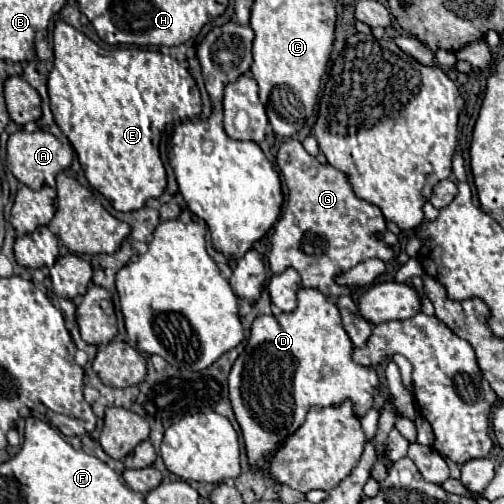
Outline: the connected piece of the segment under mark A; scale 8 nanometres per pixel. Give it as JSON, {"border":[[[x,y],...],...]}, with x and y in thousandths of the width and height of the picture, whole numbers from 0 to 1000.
{"border":[[[38,258],[30,266],[18,270],[14,282],[14,329],[26,341],[26,349],[58,369],[62,377],[77,377],[85,369],[101,369],[109,373],[109,349],[125,337],[133,337],[145,321],[145,294],[137,286],[125,286],[121,278],[113,278],[101,262],[89,258],[73,258],[73,262],[50,262]]]}

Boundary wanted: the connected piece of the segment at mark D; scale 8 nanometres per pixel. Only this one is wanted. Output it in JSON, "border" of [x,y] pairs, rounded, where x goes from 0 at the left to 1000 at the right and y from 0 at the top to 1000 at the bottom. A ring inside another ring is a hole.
{"border":[[[597,571],[589,583],[589,611],[573,623],[558,627],[510,627],[498,647],[498,667],[490,675],[486,694],[466,714],[454,738],[454,786],[466,829],[478,845],[494,921],[530,937],[534,905],[550,893],[550,885],[581,861],[605,833],[605,821],[617,806],[657,806],[681,794],[700,794],[708,821],[720,825],[740,806],[744,770],[752,766],[752,746],[744,730],[716,726],[700,714],[700,679],[688,667],[677,623],[637,575],[629,571]]]}

